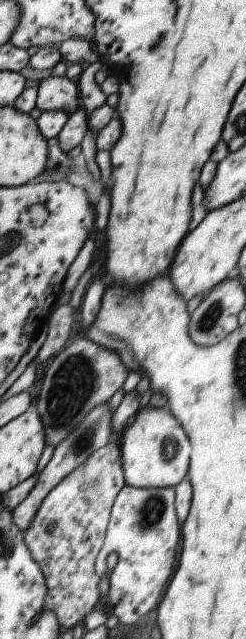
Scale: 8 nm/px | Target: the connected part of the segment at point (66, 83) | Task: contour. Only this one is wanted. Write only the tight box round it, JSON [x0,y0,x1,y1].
[35,75,80,116]

